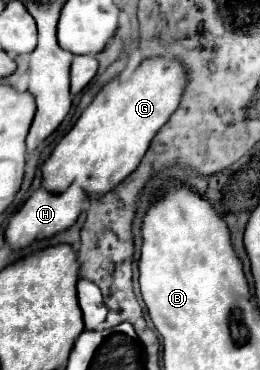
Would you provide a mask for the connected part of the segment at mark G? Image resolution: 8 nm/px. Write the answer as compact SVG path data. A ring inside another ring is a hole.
M176 58L144 60L134 70L130 80L120 82L118 78L114 78L112 82L108 82L96 94L92 104L82 112L82 116L72 126L72 130L54 146L52 154L44 160L44 164L42 164L42 188L46 188L48 192L62 194L72 184L78 184L90 200L98 200L100 196L110 192L110 188L116 188L116 184L120 184L140 164L144 152L148 150L150 140L164 126L164 122L170 118L170 114L176 110L180 96L184 92L184 86L186 86L186 70L184 70L182 62L178 62Z

